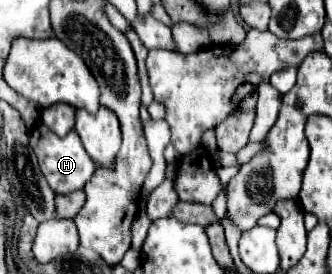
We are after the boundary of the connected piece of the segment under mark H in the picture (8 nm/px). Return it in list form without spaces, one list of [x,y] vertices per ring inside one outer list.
[[[36,124],[30,130],[30,146],[38,156],[38,164],[40,170],[46,178],[46,182],[50,184],[50,188],[56,194],[70,194],[74,190],[82,190],[84,184],[88,182],[88,178],[94,174],[96,164],[92,162],[92,158],[88,156],[88,152],[84,150],[80,136],[76,134],[76,130],[72,130],[70,134],[66,134],[64,138],[58,138],[56,134],[52,134],[52,130],[48,130],[44,124]]]

